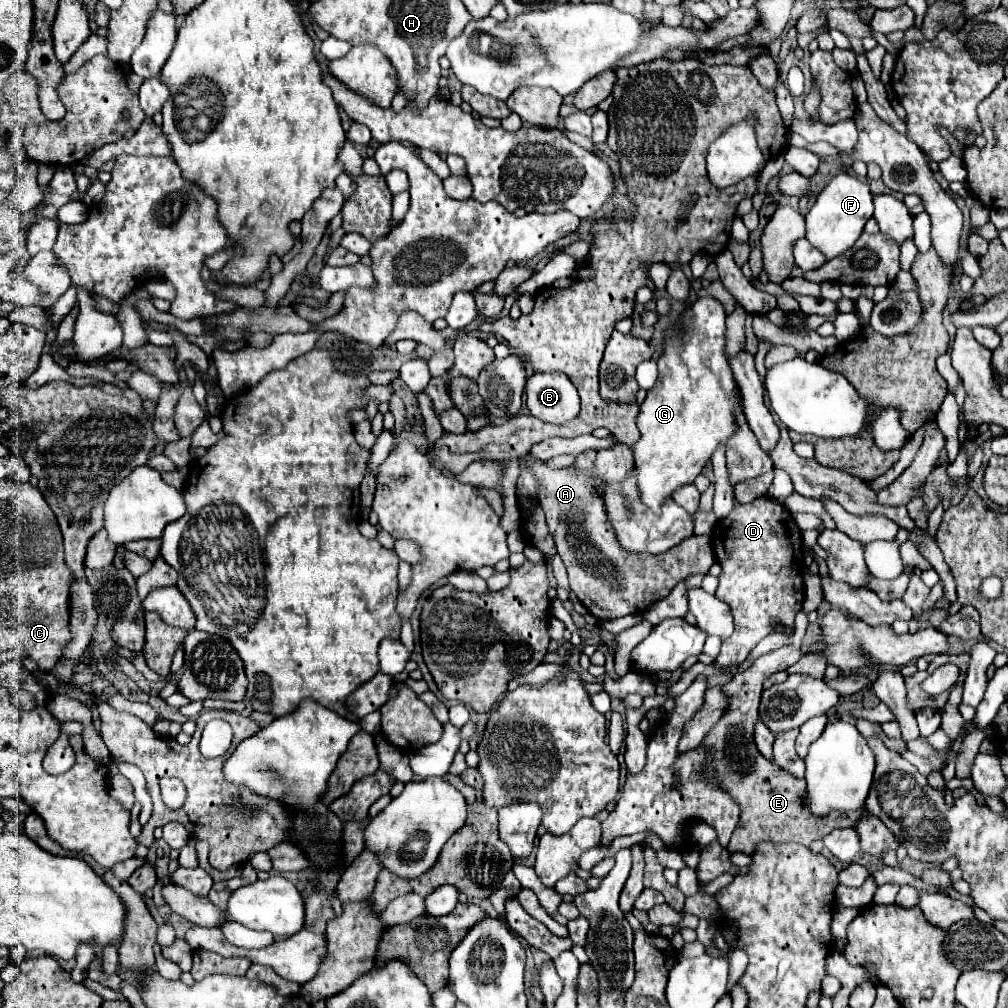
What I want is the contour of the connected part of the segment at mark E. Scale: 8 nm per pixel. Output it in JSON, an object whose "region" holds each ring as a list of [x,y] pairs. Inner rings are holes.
{"region":[[[808,646],[794,648],[778,648],[774,652],[768,652],[760,656],[752,668],[748,668],[742,674],[732,676],[728,684],[724,684],[724,692],[732,696],[732,704],[728,704],[728,712],[724,712],[724,718],[716,722],[716,728],[708,732],[702,740],[702,744],[708,744],[712,748],[712,760],[708,760],[708,776],[720,776],[720,784],[724,784],[724,792],[732,792],[736,796],[736,802],[740,804],[740,824],[736,826],[728,852],[746,852],[750,854],[752,848],[762,840],[772,842],[800,842],[808,846],[814,840],[822,840],[826,834],[830,834],[836,828],[848,828],[856,822],[856,818],[862,814],[862,810],[854,812],[832,812],[830,816],[810,816],[806,808],[802,806],[804,796],[804,780],[792,776],[790,772],[784,772],[782,768],[776,768],[770,760],[766,760],[752,740],[754,726],[758,720],[758,704],[762,696],[762,684],[764,680],[780,670],[786,670],[788,666],[796,664],[804,654]]]}

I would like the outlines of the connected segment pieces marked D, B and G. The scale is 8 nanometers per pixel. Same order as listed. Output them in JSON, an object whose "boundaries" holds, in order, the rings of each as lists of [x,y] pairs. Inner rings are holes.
{"boundaries":[[[[760,496],[750,504],[734,500],[732,512],[718,520],[712,530],[712,548],[722,572],[718,576],[716,596],[732,608],[734,634],[722,644],[716,666],[734,668],[744,662],[750,650],[772,632],[772,620],[778,618],[786,628],[794,628],[794,616],[802,610],[802,534],[790,510],[784,504]]],[[[534,374],[526,384],[526,406],[532,416],[564,424],[578,416],[580,398],[574,384],[564,374]]],[[[700,296],[696,302],[682,314],[682,330],[670,330],[670,338],[664,338],[664,352],[658,358],[658,382],[648,390],[644,404],[640,404],[640,414],[636,418],[640,438],[632,446],[634,452],[634,470],[638,480],[638,496],[652,512],[660,514],[664,500],[684,484],[692,484],[694,478],[708,464],[712,452],[718,444],[726,444],[736,430],[734,420],[734,388],[732,368],[724,354],[724,330],[726,330],[726,312],[722,304],[712,296]]]]}

